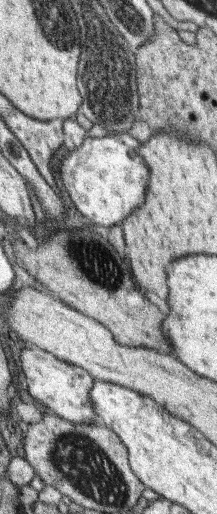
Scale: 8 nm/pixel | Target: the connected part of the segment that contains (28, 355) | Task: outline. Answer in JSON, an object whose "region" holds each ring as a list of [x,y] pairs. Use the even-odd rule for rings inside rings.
{"region":[[[33,346],[32,349],[22,351],[20,365],[22,365],[24,377],[26,377],[28,392],[40,406],[51,409],[52,413],[72,423],[99,421],[94,404],[90,402],[90,389],[94,379],[88,374],[88,371],[80,366],[63,362],[49,351]]]}

